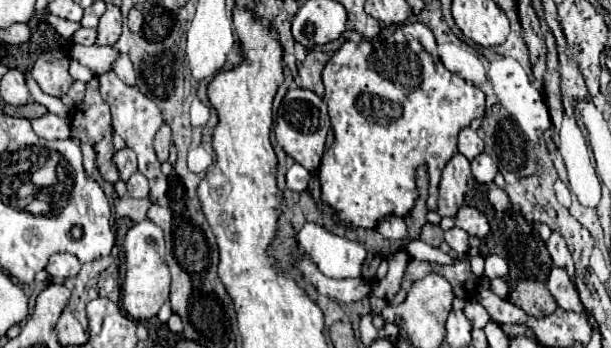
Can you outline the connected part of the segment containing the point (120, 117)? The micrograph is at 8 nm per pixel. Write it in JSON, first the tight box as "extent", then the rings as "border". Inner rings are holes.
{"extent":[99,71,169,203],"border":[[[113,71],[99,75],[99,81],[101,81],[101,95],[109,103],[109,107],[111,107],[113,129],[135,151],[137,161],[139,161],[139,171],[149,179],[149,187],[151,187],[149,199],[151,199],[151,203],[157,203],[157,199],[167,197],[169,189],[168,178],[163,175],[161,163],[157,161],[155,149],[153,149],[153,137],[155,137],[157,129],[163,125],[161,111],[159,111],[159,107],[149,97],[145,97],[139,91],[139,87],[125,85]]]}

